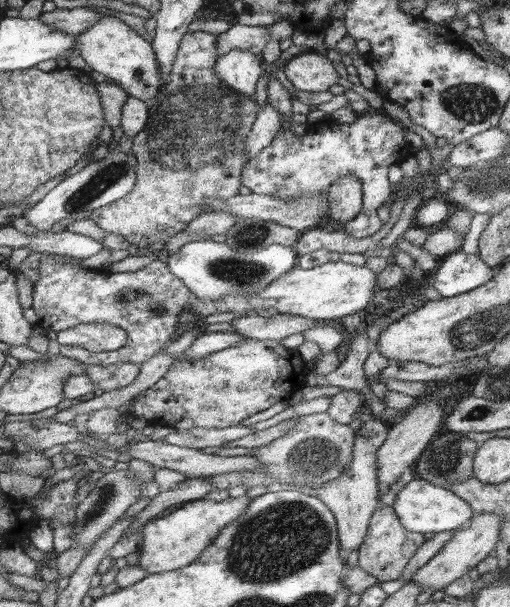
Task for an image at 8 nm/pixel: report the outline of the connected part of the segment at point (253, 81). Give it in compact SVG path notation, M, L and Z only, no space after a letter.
M234 49L216 59L215 70L227 87L241 96L251 98L265 67L260 55Z

